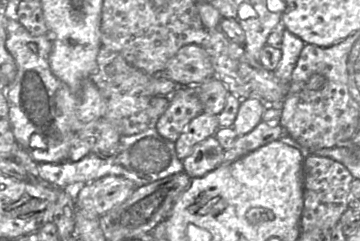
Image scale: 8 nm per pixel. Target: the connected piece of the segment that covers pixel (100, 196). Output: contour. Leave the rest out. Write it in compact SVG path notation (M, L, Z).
M105 176L86 183L75 194L76 208L103 215L123 203L139 187L123 177Z

